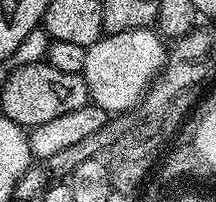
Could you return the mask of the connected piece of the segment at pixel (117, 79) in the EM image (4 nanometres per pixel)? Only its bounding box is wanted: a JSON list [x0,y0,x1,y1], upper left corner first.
[84,28,167,114]

